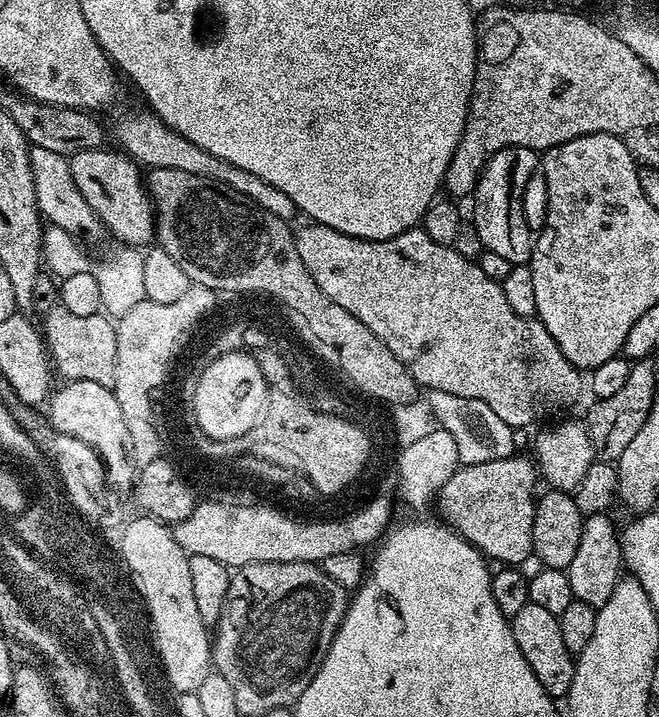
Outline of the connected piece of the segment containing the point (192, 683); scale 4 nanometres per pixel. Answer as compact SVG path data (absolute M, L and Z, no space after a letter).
M147 514L137 517L119 533L123 541L122 556L128 563L127 575L146 609L154 652L157 657L160 655L164 676L173 693L196 692L214 665L210 628L202 622L202 614L198 614L198 606L194 603L189 555L178 546L173 529L164 521Z

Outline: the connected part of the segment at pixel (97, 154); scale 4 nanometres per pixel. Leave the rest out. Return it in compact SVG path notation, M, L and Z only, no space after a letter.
M105 146L82 150L69 159L70 174L74 174L74 186L78 186L82 198L86 198L90 210L94 210L105 229L111 235L113 232L124 246L151 245L156 235L156 218L152 211L152 200L148 197L145 177L135 160L123 151L111 152L110 148Z

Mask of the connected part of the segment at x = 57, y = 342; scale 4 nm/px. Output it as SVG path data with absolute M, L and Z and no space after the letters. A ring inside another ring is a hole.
M58 306L54 310L43 313L42 337L46 345L50 363L57 373L64 375L65 381L85 380L86 382L98 382L98 386L106 386L112 389L114 386L114 374L118 362L118 342L116 341L115 323L107 315L97 314L87 317L85 315L70 314L64 307Z

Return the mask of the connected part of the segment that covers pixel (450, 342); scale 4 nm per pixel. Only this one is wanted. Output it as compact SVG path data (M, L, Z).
M308 222L305 225L301 232L295 233L295 242L298 254L301 255L302 262L305 263L306 269L313 276L314 282L321 288L324 295L328 295L334 303L348 310L354 318L358 318L358 321L365 323L390 348L394 357L403 362L406 370L416 380L417 385L424 387L425 384L425 389L428 390L445 391L446 394L457 395L460 398L472 398L486 402L486 405L490 406L494 413L498 414L499 418L508 423L513 430L520 430L527 424L534 423L535 420L544 420L547 416L552 416L555 412L570 407L579 398L581 369L574 367L566 358L566 354L562 354L562 350L558 350L558 342L554 342L554 338L550 338L546 326L541 324L539 319L525 318L514 314L514 310L510 310L510 306L506 302L506 294L502 294L500 281L486 278L486 274L482 274L477 261L462 258L462 254L458 254L455 248L447 244L434 242L434 238L430 238L420 226L409 228L408 231L389 240L363 240L347 236L315 222Z

